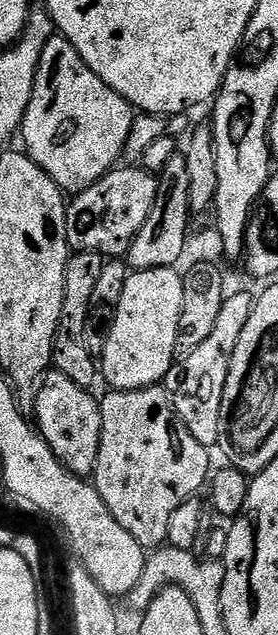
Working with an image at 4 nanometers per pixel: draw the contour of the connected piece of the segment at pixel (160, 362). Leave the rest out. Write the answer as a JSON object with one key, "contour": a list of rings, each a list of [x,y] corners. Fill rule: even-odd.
{"contour":[[[154,268],[153,270],[145,270],[144,272],[135,270],[130,273],[125,282],[125,291],[121,294],[121,306],[117,306],[113,322],[107,329],[107,338],[103,342],[101,349],[101,376],[111,383],[112,389],[124,392],[125,390],[137,390],[138,388],[154,388],[162,385],[167,379],[167,372],[171,365],[176,363],[177,349],[179,348],[179,327],[181,326],[181,306],[185,302],[185,286],[183,285],[183,272],[175,268]]]}

